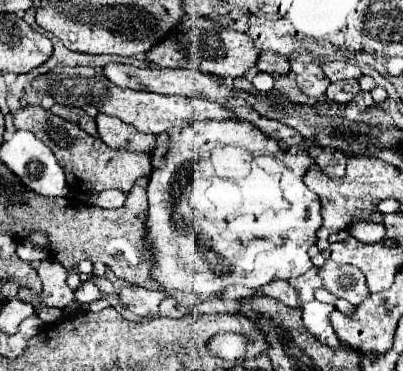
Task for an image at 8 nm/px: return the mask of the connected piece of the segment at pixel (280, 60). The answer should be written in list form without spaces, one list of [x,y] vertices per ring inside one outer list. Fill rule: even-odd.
[[[261,52],[259,62],[257,62],[257,70],[267,72],[271,76],[287,74],[289,72],[289,60],[281,54],[275,54],[275,52]]]

